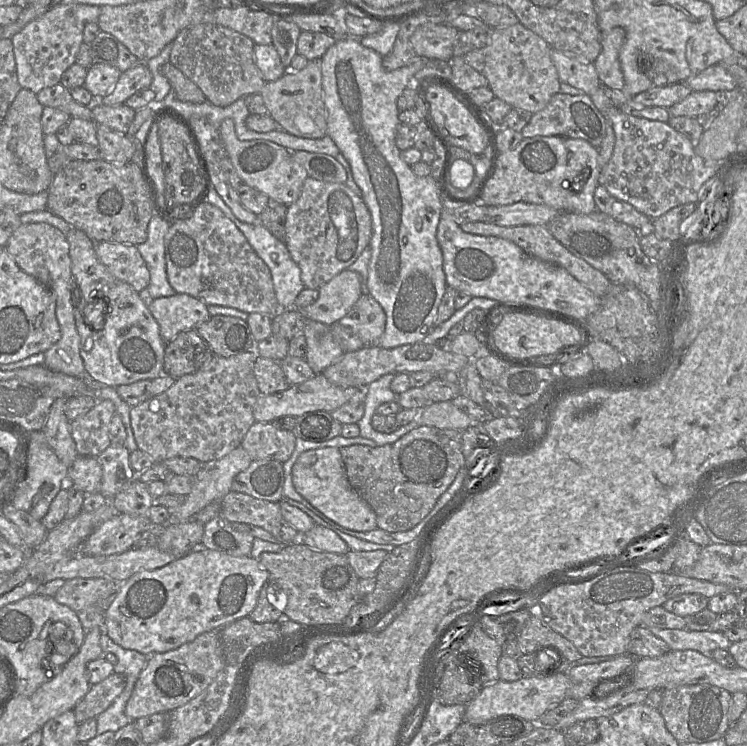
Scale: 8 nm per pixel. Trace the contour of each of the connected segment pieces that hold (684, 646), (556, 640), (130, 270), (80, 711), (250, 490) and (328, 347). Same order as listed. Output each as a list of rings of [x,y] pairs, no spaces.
[[[650,628],[649,630],[665,641],[670,651],[695,650],[705,656],[711,656],[714,650],[727,650],[731,645],[723,632],[661,628]]]
[[[532,614],[517,641],[523,654],[539,653],[543,652],[543,649],[551,648],[559,654],[561,659],[570,664],[582,657],[569,640]]]
[[[96,242],[99,261],[117,279],[131,285],[137,292],[147,288],[150,273],[137,246],[118,242]]]
[[[113,672],[103,681],[91,685],[86,695],[73,709],[76,722],[81,724],[105,711],[122,693],[125,683],[124,675]]]
[[[274,459],[252,460],[244,471],[238,473],[231,490],[271,502],[284,499],[283,463]]]
[[[307,320],[303,335],[307,343],[306,361],[315,374],[322,373],[344,354],[333,339],[329,326],[321,322]]]

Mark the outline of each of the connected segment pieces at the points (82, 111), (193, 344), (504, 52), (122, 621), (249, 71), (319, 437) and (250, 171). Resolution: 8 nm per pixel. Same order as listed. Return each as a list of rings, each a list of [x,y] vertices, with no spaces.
[[[61,83],[42,89],[37,93],[37,99],[44,107],[60,109],[71,118],[93,121],[91,109],[75,101],[70,91]]]
[[[196,329],[180,332],[166,343],[164,372],[174,379],[197,372],[214,353]]]
[[[519,22],[508,27],[490,29],[487,45],[468,52],[463,60],[486,77],[488,87],[495,97],[512,108],[537,113],[560,90],[560,79],[551,59],[551,49],[543,38]]]
[[[206,548],[196,549],[161,568],[135,573],[119,584],[105,612],[103,628],[116,644],[125,649],[136,650],[146,656],[167,652],[193,641],[204,632],[221,630],[249,616],[257,604],[262,586],[268,580],[268,571],[250,555],[235,557]]]
[[[197,24],[183,29],[176,36],[169,62],[195,83],[208,101],[227,107],[240,98],[260,93],[266,83],[256,65],[254,46],[249,37],[224,26]]]
[[[318,410],[298,416],[293,432],[307,441],[323,442],[341,435],[342,425],[330,413]]]
[[[231,118],[222,121],[219,134],[226,154],[244,184],[286,206],[298,200],[308,175],[305,168],[294,160],[288,149],[263,139],[240,141],[236,136],[235,124]]]

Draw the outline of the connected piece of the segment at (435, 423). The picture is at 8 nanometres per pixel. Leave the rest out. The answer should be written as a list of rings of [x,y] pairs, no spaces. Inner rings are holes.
[[[452,401],[429,402],[419,412],[421,425],[464,431],[474,421]]]

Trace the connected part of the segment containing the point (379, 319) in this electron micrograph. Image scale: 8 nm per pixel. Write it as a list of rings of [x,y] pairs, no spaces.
[[[362,294],[338,323],[349,328],[364,342],[365,346],[374,346],[378,345],[384,333],[386,314],[370,294]]]

